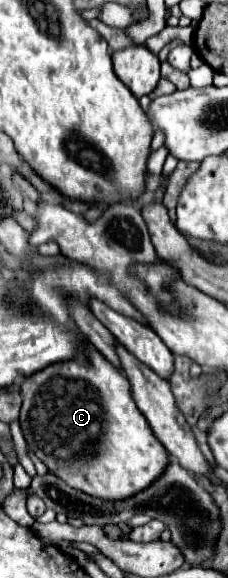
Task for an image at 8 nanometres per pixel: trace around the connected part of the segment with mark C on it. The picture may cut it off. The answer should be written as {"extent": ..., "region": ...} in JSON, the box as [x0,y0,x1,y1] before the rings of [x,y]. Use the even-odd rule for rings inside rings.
{"extent":[21,346,169,502],"region":[[[91,346],[89,360],[77,356],[71,362],[51,364],[21,384],[21,430],[31,452],[49,468],[51,474],[63,478],[65,484],[93,498],[121,502],[151,486],[169,466],[169,452],[151,432],[149,422],[133,402],[129,380],[105,362]]]}

